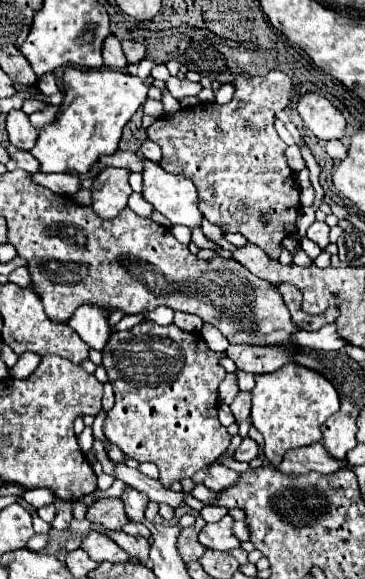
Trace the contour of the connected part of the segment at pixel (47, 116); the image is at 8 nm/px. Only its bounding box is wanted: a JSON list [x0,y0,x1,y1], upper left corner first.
[29,107,57,129]

